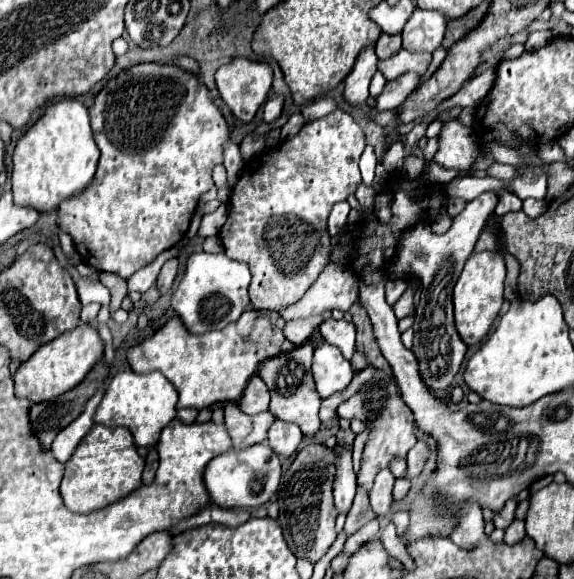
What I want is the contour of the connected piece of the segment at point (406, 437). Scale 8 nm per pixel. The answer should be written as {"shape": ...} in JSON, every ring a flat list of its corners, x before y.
{"shape":[[379,371,371,381,367,381,357,395,343,401,337,409,337,415,339,417,359,417,359,419,365,419,369,425,373,425,373,431,371,431,369,441,363,451,361,471,357,475,357,483,365,489,371,489,377,471,389,467,391,461,397,457,405,459,407,451,417,443,417,437,413,431,413,413,403,403,395,381,391,377,387,377,383,371]]}

